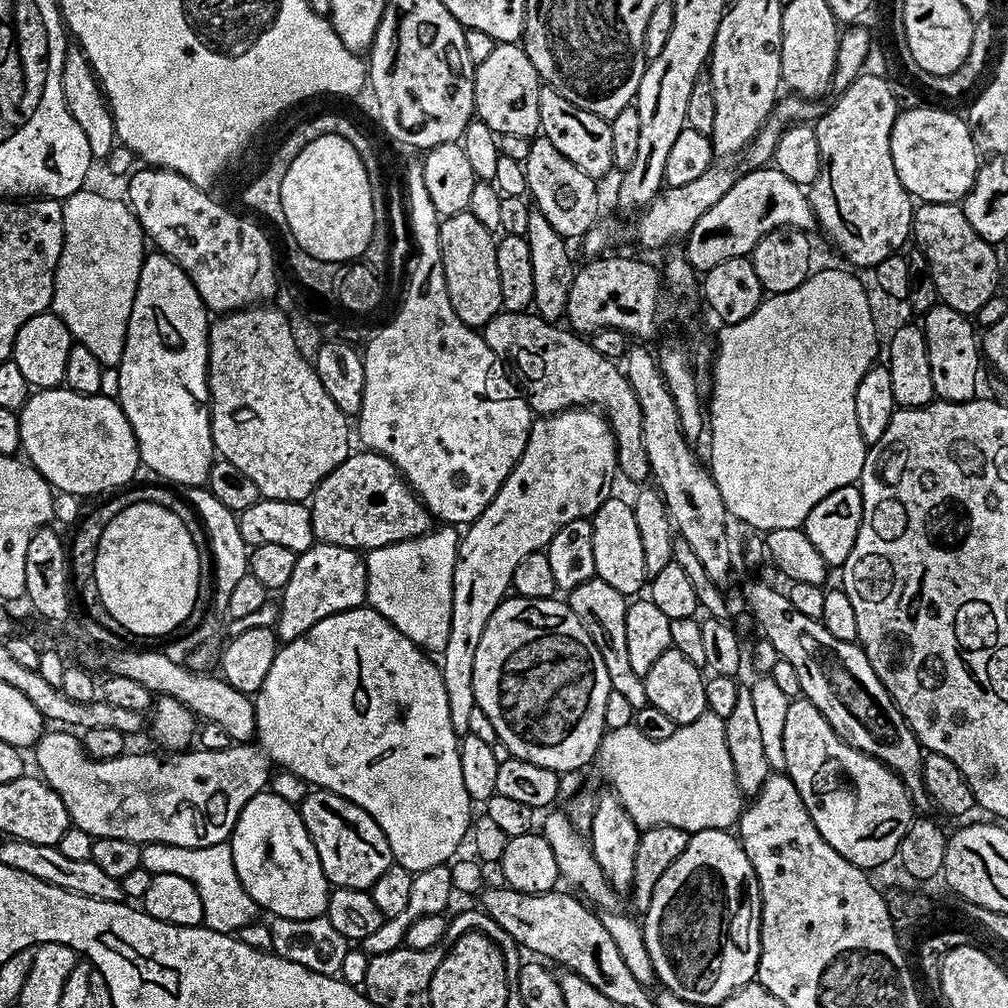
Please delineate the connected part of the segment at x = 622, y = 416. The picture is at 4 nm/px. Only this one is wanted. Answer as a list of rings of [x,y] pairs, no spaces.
[[[501,310],[484,325],[482,335],[528,400],[533,413],[564,412],[577,406],[595,406],[602,410],[616,439],[619,475],[628,480],[647,481],[650,473],[642,444],[642,410],[634,390],[630,390],[630,382],[617,361],[598,354],[598,350],[594,350],[592,343],[583,335],[560,326],[542,319],[532,310]]]

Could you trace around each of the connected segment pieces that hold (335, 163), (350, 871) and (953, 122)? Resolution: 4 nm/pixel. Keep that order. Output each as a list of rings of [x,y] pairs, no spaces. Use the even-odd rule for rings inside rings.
[[[326,134],[302,146],[282,178],[280,197],[294,244],[314,258],[352,262],[367,253],[374,234],[374,198],[366,166],[346,138]]]
[[[312,790],[298,805],[298,811],[314,842],[314,850],[318,850],[318,862],[322,862],[329,885],[350,890],[371,890],[386,866],[394,862],[386,834],[370,813],[354,802],[333,792]]]
[[[912,108],[909,112],[901,111],[894,122],[894,130],[890,134],[890,154],[894,158],[894,170],[898,170],[898,178],[902,186],[908,191],[909,196],[925,204],[960,204],[968,191],[974,186],[976,181],[976,169],[978,167],[978,145],[974,139],[973,129],[963,115],[955,116],[952,112],[947,112],[944,108]]]

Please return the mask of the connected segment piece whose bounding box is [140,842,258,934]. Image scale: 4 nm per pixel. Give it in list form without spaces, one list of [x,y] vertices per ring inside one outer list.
[[[231,843],[187,848],[173,844],[145,844],[142,847],[140,867],[153,874],[179,874],[194,882],[198,895],[202,897],[203,927],[215,932],[239,933],[240,928],[253,923],[257,919],[258,905],[250,894],[246,894],[246,886],[242,886],[242,878],[238,878],[238,870],[234,870],[234,854]]]

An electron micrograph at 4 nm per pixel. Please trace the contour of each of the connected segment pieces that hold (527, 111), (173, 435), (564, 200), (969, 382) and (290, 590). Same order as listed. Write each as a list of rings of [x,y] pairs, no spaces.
[[[519,43],[497,44],[496,49],[486,57],[486,62],[476,65],[475,115],[500,136],[535,137],[540,132],[538,94],[541,87],[542,81],[534,70],[534,62],[530,62]]]
[[[152,250],[144,257],[136,283],[134,302],[126,326],[118,365],[118,403],[134,430],[140,462],[145,469],[157,472],[172,484],[184,484],[185,489],[208,483],[214,459],[212,446],[212,410],[208,399],[208,329],[210,313],[202,302],[194,282],[163,252]]]
[[[542,134],[532,140],[530,154],[522,163],[528,183],[527,195],[535,211],[541,212],[546,222],[550,222],[550,226],[554,226],[554,230],[558,230],[562,237],[587,236],[588,231],[597,223],[596,215],[600,212],[600,196],[596,193],[597,181],[582,174],[582,170],[578,170],[578,166],[574,166],[570,158],[554,150],[554,142],[550,142]]]
[[[937,302],[929,312],[923,313],[922,327],[926,350],[930,354],[930,378],[934,378],[937,397],[955,404],[977,399],[976,379],[980,376],[982,348],[973,321],[949,304]]]
[[[313,543],[312,547],[297,555],[290,582],[286,582],[279,593],[280,617],[275,624],[277,637],[284,642],[296,640],[303,632],[322,622],[322,618],[359,608],[367,599],[368,565],[365,557],[355,548]]]

